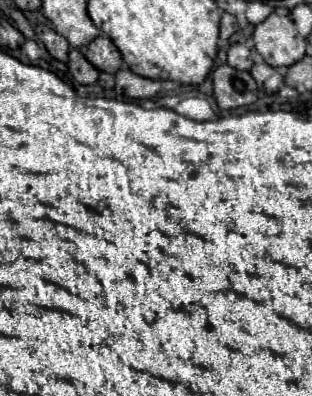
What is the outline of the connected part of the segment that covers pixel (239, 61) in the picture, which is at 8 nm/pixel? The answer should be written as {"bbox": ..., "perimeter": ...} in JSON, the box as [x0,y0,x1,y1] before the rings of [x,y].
{"bbox":[228,44,252,70],"perimeter":[[[232,44],[228,48],[228,64],[236,70],[250,70],[252,68],[252,54],[246,44]]]}

